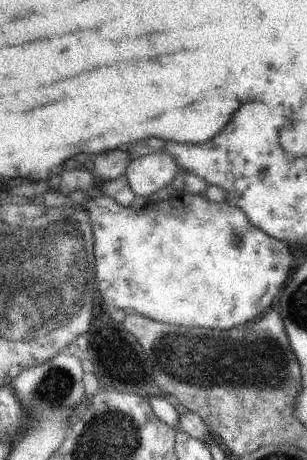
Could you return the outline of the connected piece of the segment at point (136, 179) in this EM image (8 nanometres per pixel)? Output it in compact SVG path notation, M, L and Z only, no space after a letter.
M160 151L132 160L124 176L136 195L148 198L152 193L170 185L177 174L183 174L183 171L177 166L175 158Z

